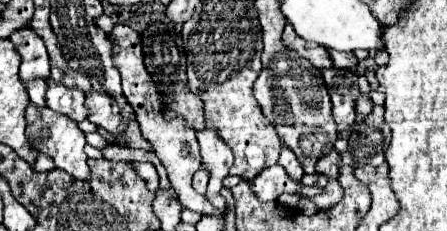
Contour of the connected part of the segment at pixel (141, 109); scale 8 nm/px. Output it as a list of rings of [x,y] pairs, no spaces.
[[[115,25],[113,33],[109,37],[115,37],[113,39],[113,59],[117,63],[121,79],[123,79],[123,95],[127,97],[129,105],[135,111],[137,123],[141,127],[141,135],[153,145],[155,155],[165,165],[171,187],[175,189],[175,193],[179,197],[179,203],[183,207],[199,213],[199,215],[213,215],[215,207],[211,205],[207,195],[197,193],[191,185],[193,173],[201,167],[201,155],[199,155],[199,143],[195,139],[195,131],[191,131],[187,121],[181,119],[181,117],[171,117],[171,119],[165,117],[163,95],[157,91],[157,85],[153,83],[153,79],[151,79],[151,75],[149,75],[149,71],[145,69],[145,63],[143,63],[139,33],[129,25]]]

